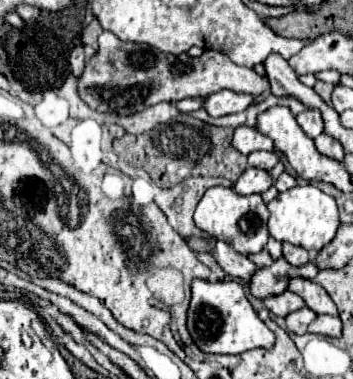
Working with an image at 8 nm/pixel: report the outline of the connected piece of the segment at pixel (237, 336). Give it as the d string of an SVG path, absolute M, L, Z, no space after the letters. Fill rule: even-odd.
M194 280L186 324L194 344L208 354L242 354L252 348L274 346L272 330L268 330L268 326L258 318L256 310L252 308L244 294L244 288L236 280L232 282Z

